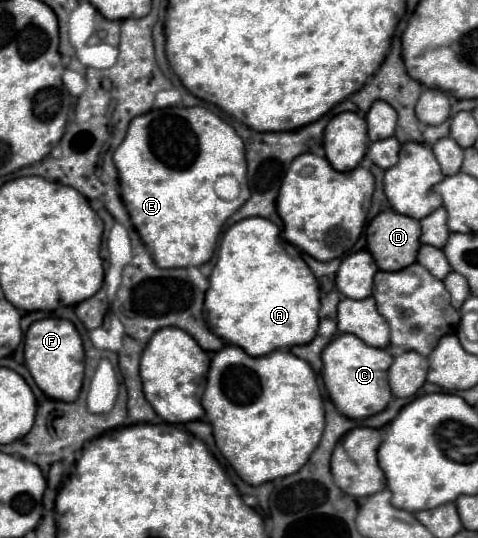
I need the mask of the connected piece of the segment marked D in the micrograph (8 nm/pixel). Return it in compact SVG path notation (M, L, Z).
M392 210L380 212L368 224L366 236L368 252L380 270L402 270L416 262L420 248L418 220Z

